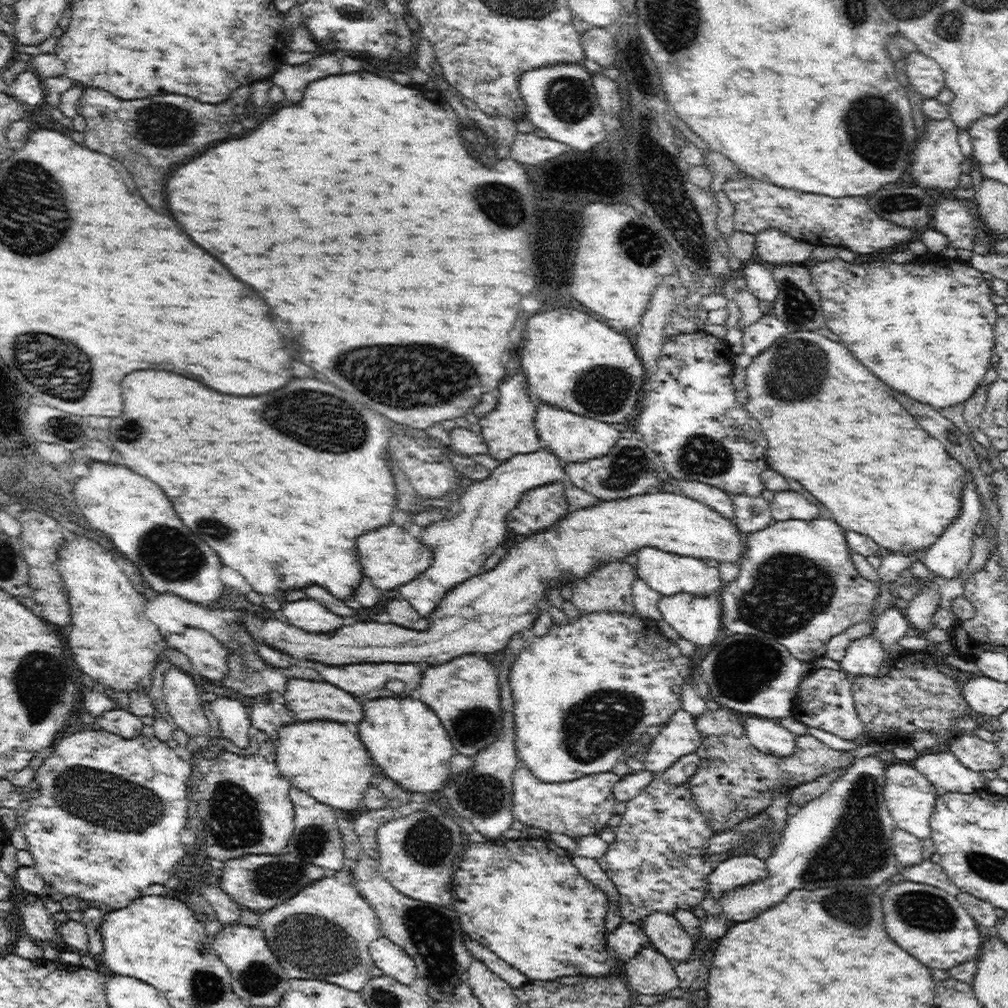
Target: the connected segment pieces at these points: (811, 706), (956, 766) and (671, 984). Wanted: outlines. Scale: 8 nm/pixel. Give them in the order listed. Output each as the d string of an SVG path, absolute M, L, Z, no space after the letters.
M813 669L796 692L792 720L800 720L806 726L831 732L844 740L854 740L864 730L863 721L854 706L852 686L852 677L842 670Z
M945 748L920 753L911 764L934 785L940 795L947 792L970 794L985 788L982 773L964 766Z
M652 943L644 945L624 966L629 989L639 994L666 994L679 987L673 962Z

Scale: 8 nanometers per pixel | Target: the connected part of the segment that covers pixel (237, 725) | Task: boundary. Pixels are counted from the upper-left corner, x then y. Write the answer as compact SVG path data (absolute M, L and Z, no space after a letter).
M225 695L218 698L211 697L210 703L210 708L218 719L223 738L232 741L240 748L246 748L250 744L248 728L252 725L248 715L249 708L238 699Z

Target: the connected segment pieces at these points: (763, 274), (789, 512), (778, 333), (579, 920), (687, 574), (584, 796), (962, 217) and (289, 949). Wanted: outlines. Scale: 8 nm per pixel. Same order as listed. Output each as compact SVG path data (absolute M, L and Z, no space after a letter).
M751 263L741 267L740 272L746 279L748 291L759 300L774 304L779 290L773 271L759 263Z
M796 491L775 492L769 507L774 521L788 519L812 520L823 513L802 493Z
M763 314L750 326L743 327L743 352L752 357L758 356L761 352L770 348L778 338L785 336L786 333L788 333L788 328L782 320L774 314Z
M519 839L468 842L464 856L454 873L454 910L467 937L490 948L504 962L516 966L528 980L551 981L560 977L589 975L604 977L618 966L606 948L607 937L604 918L608 910L608 897L592 884L572 862L571 853L557 846L552 839Z
M653 547L638 550L638 577L661 595L672 596L680 591L706 595L718 593L721 588L719 568L708 566L702 559L663 552Z
M519 763L512 775L512 816L526 826L537 827L549 833L565 833L575 840L581 836L599 834L615 814L618 800L613 788L620 779L610 770L568 782L547 783L534 777L526 765Z
M940 198L935 201L931 227L950 238L949 243L954 248L972 251L975 220L965 199Z
M348 868L308 884L292 898L286 899L270 910L259 912L258 916L258 926L264 931L270 950L291 979L323 980L352 992L361 992L372 978L375 962L369 953L369 946L381 935L381 926L375 910L354 888Z

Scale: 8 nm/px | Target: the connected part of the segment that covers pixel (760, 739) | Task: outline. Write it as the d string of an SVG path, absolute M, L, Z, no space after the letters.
M746 715L744 730L753 746L774 756L792 756L796 750L796 732L772 719Z

